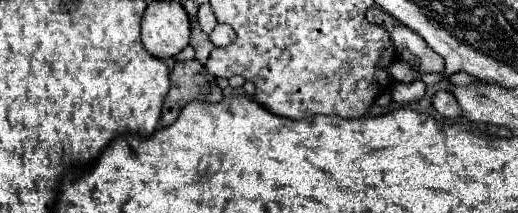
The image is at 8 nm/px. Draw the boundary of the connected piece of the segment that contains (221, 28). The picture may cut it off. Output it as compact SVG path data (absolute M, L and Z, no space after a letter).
M217 24L215 30L209 36L211 36L211 42L215 46L227 46L227 44L231 44L235 40L235 32L233 32L233 28L229 24Z

